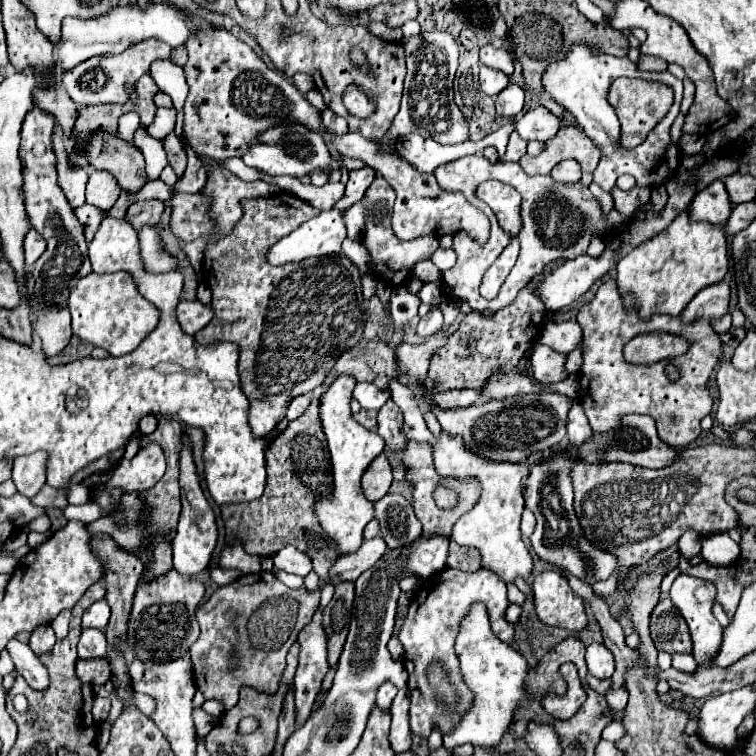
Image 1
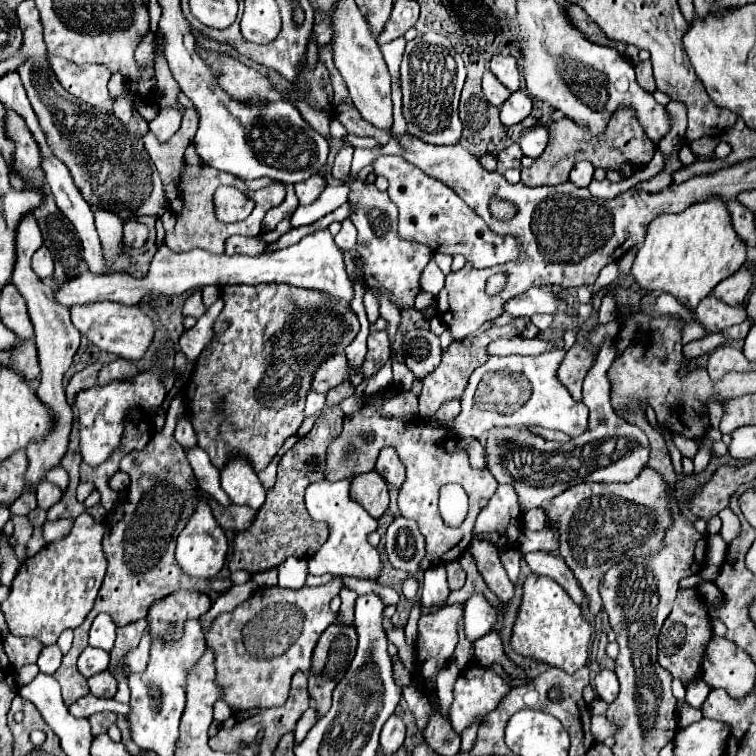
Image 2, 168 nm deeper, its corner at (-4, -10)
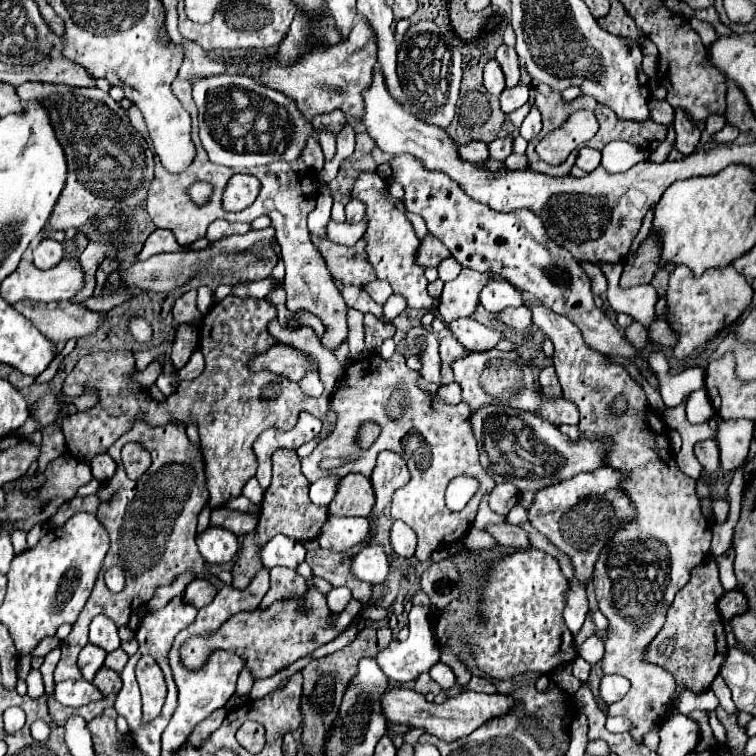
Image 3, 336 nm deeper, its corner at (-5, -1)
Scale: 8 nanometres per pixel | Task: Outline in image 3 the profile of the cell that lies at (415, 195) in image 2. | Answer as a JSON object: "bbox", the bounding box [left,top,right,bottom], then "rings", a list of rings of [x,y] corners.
{"bbox":[389,153,635,357],"rings":[[[405,153],[395,155],[389,165],[393,181],[401,183],[405,189],[407,211],[421,215],[429,233],[437,237],[463,267],[501,275],[517,289],[537,297],[545,307],[571,319],[581,329],[583,339],[587,345],[591,345],[591,349],[597,349],[609,357],[635,357],[635,349],[625,341],[623,331],[619,331],[611,319],[605,317],[599,307],[595,307],[591,281],[583,267],[571,257],[571,253],[549,241],[543,221],[539,221],[533,211],[493,211],[489,205],[477,203],[465,195],[463,189],[451,177],[447,177],[447,173],[423,169],[419,159]]]}

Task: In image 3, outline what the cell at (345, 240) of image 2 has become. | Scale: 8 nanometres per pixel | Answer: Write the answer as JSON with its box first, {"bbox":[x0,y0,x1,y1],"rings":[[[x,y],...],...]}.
{"bbox":[345,199,365,223],"rings":[[[351,199],[347,205],[345,205],[345,221],[347,223],[359,223],[363,219],[363,213],[365,213],[365,207],[361,201],[357,199]]]}

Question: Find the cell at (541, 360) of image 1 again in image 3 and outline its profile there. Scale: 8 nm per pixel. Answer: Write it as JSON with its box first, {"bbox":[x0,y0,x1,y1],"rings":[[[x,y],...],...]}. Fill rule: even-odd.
{"bbox":[531,305,711,743],"rings":[[[531,305],[531,311],[533,311],[533,323],[555,345],[553,361],[555,361],[555,371],[557,371],[559,383],[563,387],[565,397],[571,399],[581,411],[579,431],[583,435],[587,435],[589,439],[611,437],[615,441],[615,445],[609,453],[607,465],[615,467],[619,471],[631,473],[629,477],[625,477],[621,481],[621,487],[631,497],[633,505],[637,507],[637,519],[633,523],[621,527],[619,533],[615,533],[611,537],[611,541],[607,543],[607,547],[601,551],[601,555],[595,563],[595,571],[593,571],[593,585],[595,585],[599,609],[609,619],[609,627],[607,627],[609,635],[603,639],[605,641],[605,655],[601,661],[603,673],[617,673],[631,681],[629,693],[621,701],[609,705],[607,717],[629,719],[631,721],[631,729],[629,729],[631,737],[637,743],[643,743],[645,733],[649,733],[655,727],[661,727],[667,721],[669,703],[675,693],[675,679],[671,677],[671,673],[663,671],[661,665],[649,665],[649,661],[645,661],[647,645],[661,631],[661,627],[665,623],[667,609],[671,607],[675,593],[689,581],[691,569],[695,569],[695,565],[701,565],[701,561],[705,561],[705,557],[709,555],[711,525],[701,515],[699,497],[695,493],[695,479],[687,477],[677,467],[675,455],[671,453],[671,445],[669,445],[669,437],[667,437],[667,425],[665,425],[663,417],[651,409],[641,385],[631,379],[631,375],[627,373],[627,369],[621,363],[615,363],[615,361],[611,361],[611,357],[591,349],[583,341],[579,327],[573,325],[567,317],[557,315],[543,305]],[[619,397],[625,397],[625,401],[627,401],[627,407],[623,413],[617,413],[613,409],[613,403]]]}

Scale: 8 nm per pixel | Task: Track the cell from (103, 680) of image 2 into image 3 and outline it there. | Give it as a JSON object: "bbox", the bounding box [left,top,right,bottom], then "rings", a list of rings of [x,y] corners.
{"bbox":[93,667,121,695],"rings":[[[101,667],[101,669],[97,671],[95,679],[93,679],[93,685],[99,687],[99,691],[101,691],[103,695],[119,693],[119,689],[121,689],[121,677],[119,677],[115,671],[111,671],[111,669],[107,669],[107,667]]]}

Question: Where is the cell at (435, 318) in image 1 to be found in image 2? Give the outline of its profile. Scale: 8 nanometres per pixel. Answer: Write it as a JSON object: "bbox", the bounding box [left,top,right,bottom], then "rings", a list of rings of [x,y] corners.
{"bbox":[402,330,440,380],"rings":[[[410,330],[402,342],[404,364],[416,378],[424,380],[440,366],[440,340],[430,330]]]}

